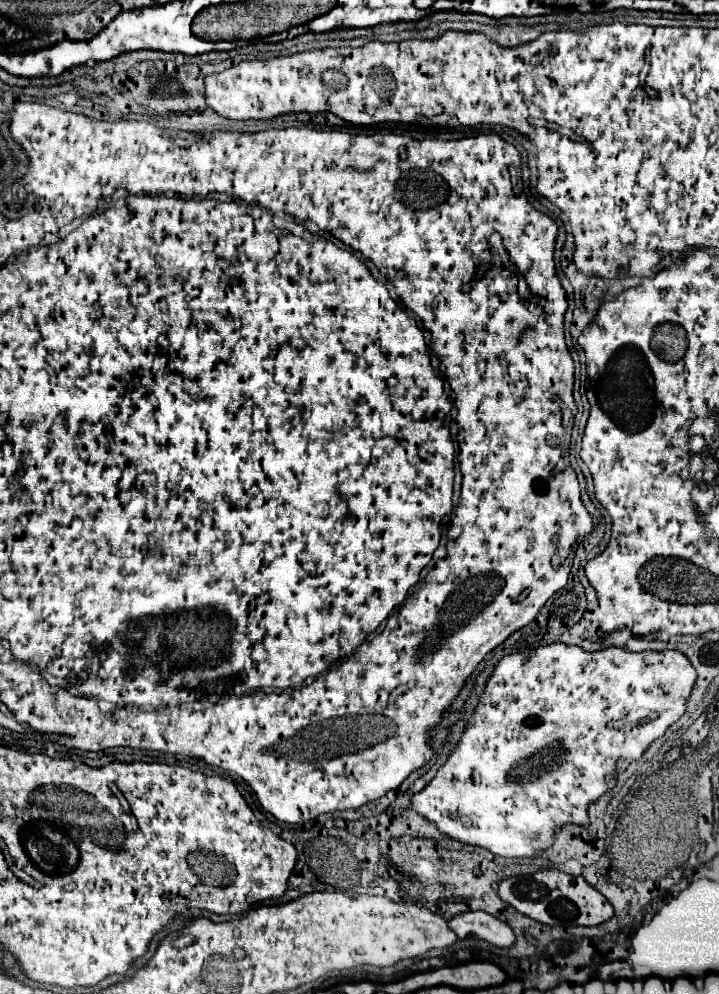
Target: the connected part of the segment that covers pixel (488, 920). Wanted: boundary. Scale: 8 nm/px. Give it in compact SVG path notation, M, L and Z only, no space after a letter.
M466 912L454 916L448 926L456 932L460 940L464 938L480 938L500 948L510 948L516 940L512 928L486 912Z

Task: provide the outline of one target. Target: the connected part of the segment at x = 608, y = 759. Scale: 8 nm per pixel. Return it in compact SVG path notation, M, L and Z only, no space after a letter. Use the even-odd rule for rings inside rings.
M554 642L554 644L538 648L538 654L530 656L530 658L526 658L524 654L504 656L494 666L494 672L492 672L490 680L486 682L484 692L478 698L478 704L476 704L470 720L468 720L468 726L464 728L464 732L462 732L458 744L454 746L452 754L448 756L446 764L436 772L436 776L428 782L428 786L422 792L412 796L410 808L416 814L420 814L422 818L426 818L428 822L436 824L436 828L444 836L448 836L452 840L458 840L462 844L480 846L480 848L486 848L492 854L504 856L504 858L536 858L538 854L542 854L544 850L548 850L554 844L554 832L558 828L562 828L566 824L578 824L578 826L588 826L590 824L590 820L588 820L588 804L598 800L608 790L612 790L616 786L618 774L624 772L632 762L640 760L644 756L644 752L648 750L648 746L656 738L664 736L664 732L686 712L688 698L692 694L696 678L698 678L696 670L692 668L690 660L680 650L634 654L634 652L626 652L624 648L606 648L606 650L598 650L598 652L586 652L580 646L568 646L568 644ZM556 746L562 752L560 756L554 750ZM476 770L484 772L484 784L476 782Z

